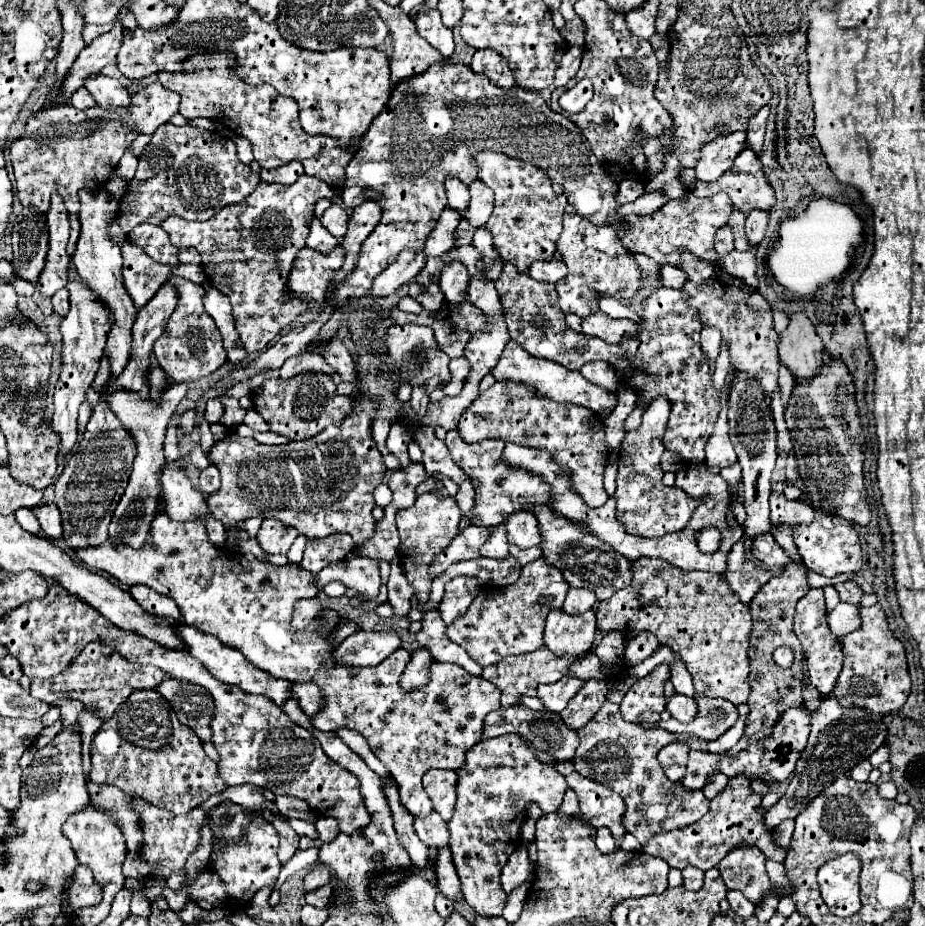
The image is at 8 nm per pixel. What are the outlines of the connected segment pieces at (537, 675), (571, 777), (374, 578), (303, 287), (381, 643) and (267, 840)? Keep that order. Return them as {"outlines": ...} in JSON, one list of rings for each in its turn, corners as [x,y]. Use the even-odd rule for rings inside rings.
{"outlines":[[[[541,647],[541,649],[537,649],[529,655],[511,655],[511,657],[501,659],[495,665],[483,667],[481,677],[485,681],[491,681],[495,687],[501,689],[501,705],[509,707],[509,705],[517,705],[521,695],[535,697],[537,695],[537,685],[559,681],[565,675],[567,667],[573,663],[573,659],[575,659],[575,655],[573,657],[557,657],[547,647]]],[[[571,761],[555,763],[555,767],[561,775],[565,775],[567,785],[577,793],[581,819],[593,829],[611,829],[615,841],[619,841],[625,833],[621,827],[621,815],[625,813],[623,799],[615,791],[609,791],[609,787],[601,787],[601,783],[593,783],[591,779],[577,775]]],[[[347,555],[341,563],[333,563],[321,569],[317,575],[317,589],[321,591],[329,581],[341,581],[345,587],[355,589],[365,601],[373,601],[379,595],[379,565],[367,557],[353,557]]],[[[335,245],[329,253],[321,253],[309,247],[303,247],[295,259],[293,271],[289,275],[289,291],[309,299],[309,309],[321,305],[325,299],[325,287],[335,277],[335,273],[345,263],[343,245]]],[[[355,631],[349,635],[337,651],[333,651],[333,661],[349,667],[369,667],[381,663],[387,655],[401,647],[401,639],[393,631]]],[[[255,817],[249,829],[243,833],[241,843],[217,851],[215,861],[209,863],[209,869],[223,879],[229,899],[247,903],[261,887],[271,887],[277,881],[281,871],[281,863],[277,859],[277,847],[279,847],[279,835],[275,827],[265,817]]]]}

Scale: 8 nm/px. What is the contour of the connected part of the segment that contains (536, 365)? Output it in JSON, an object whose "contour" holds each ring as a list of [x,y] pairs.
{"contour":[[[509,341],[505,345],[505,351],[503,355],[499,357],[497,365],[491,369],[491,375],[497,379],[497,381],[513,381],[513,383],[521,383],[525,387],[531,387],[537,395],[541,397],[547,397],[551,401],[557,401],[557,403],[575,403],[575,405],[583,405],[595,413],[599,413],[601,409],[605,409],[607,413],[613,411],[613,407],[617,405],[617,397],[607,393],[603,387],[597,387],[593,383],[589,383],[587,379],[583,379],[583,375],[579,371],[571,371],[571,369],[565,369],[561,367],[559,363],[555,361],[547,361],[547,359],[539,359],[539,357],[533,357],[529,355],[517,341]]]}

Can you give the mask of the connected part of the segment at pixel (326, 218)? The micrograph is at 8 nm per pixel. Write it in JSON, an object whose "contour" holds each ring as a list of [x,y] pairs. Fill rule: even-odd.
{"contour":[[[333,203],[333,205],[323,213],[323,217],[321,217],[319,221],[321,221],[321,225],[323,225],[333,237],[341,239],[341,237],[345,235],[345,231],[347,231],[349,215],[347,215],[347,211],[345,211],[341,205]]]}

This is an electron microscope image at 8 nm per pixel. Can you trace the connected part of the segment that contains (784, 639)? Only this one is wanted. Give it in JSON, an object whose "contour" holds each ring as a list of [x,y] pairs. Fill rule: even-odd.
{"contour":[[[789,563],[787,571],[781,573],[779,577],[773,577],[769,583],[765,583],[753,601],[749,603],[751,617],[753,617],[753,629],[751,629],[751,645],[749,645],[749,661],[751,661],[751,671],[749,671],[749,715],[745,719],[745,733],[739,739],[739,743],[725,752],[725,755],[737,755],[743,751],[747,745],[753,741],[763,739],[765,735],[771,733],[775,721],[779,719],[781,711],[785,707],[797,707],[803,703],[801,695],[801,659],[803,659],[803,649],[799,649],[799,639],[793,631],[793,615],[795,615],[795,605],[797,601],[809,591],[807,579],[805,579],[805,569],[797,563]],[[777,647],[789,647],[795,653],[793,665],[791,667],[781,667],[773,661],[773,651]]]}

